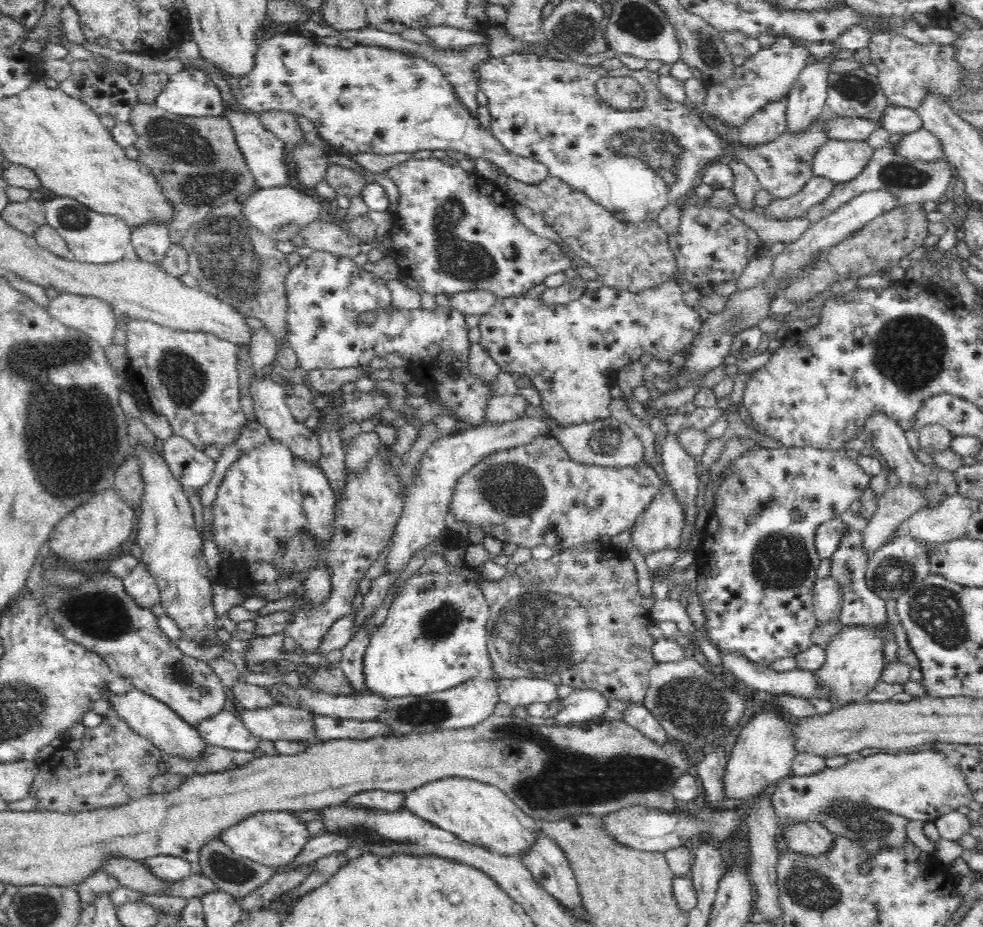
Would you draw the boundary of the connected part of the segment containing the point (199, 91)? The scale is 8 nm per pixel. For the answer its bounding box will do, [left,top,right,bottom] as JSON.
[155,66,226,117]

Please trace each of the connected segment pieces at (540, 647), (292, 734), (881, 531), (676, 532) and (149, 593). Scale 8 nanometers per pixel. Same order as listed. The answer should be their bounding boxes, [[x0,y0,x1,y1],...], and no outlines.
[[479,540,656,704],[236,705,314,743],[860,485,924,559],[630,484,683,556],[123,562,161,608]]

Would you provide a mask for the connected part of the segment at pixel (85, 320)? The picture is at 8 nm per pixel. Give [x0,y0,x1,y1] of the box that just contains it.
[45,291,120,348]

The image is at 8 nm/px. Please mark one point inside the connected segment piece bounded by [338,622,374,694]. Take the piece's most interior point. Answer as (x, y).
(352, 661)

